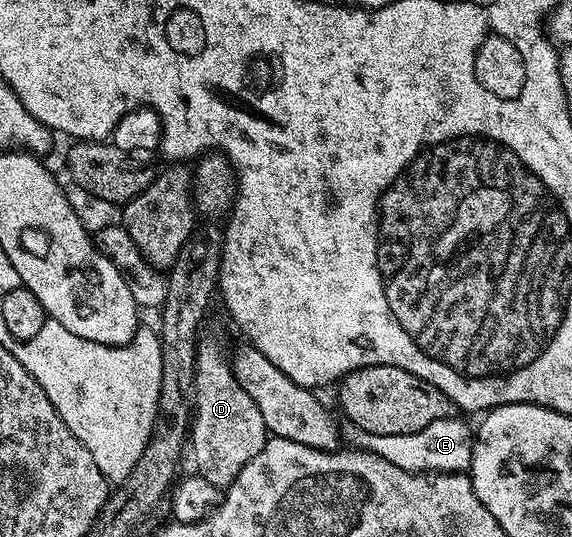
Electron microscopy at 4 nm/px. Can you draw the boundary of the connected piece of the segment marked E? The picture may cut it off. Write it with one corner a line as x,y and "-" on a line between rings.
459,416
433,420
429,428
421,428
421,432
413,432
405,436
377,436
364,430
354,428
346,431
348,443
356,447
370,450
372,454
381,456
402,470
410,470
412,474
438,472
441,474
461,474
470,471
473,456
473,430
459,419

